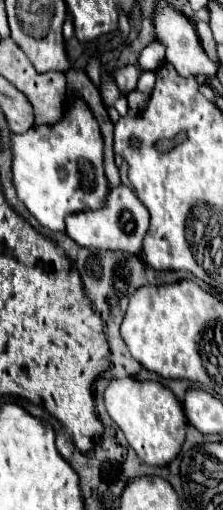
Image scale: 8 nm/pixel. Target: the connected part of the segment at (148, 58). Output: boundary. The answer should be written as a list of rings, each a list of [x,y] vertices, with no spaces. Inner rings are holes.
[[[155,40],[147,48],[143,48],[143,52],[139,56],[141,70],[157,70],[163,62],[165,62],[165,50],[163,50],[163,42],[159,42],[159,40]]]

